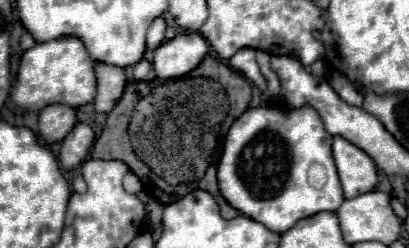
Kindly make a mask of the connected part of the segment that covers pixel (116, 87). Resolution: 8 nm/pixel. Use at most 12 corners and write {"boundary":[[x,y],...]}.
{"boundary":[[98,62],[96,112],[110,112],[128,82],[124,68]]}

